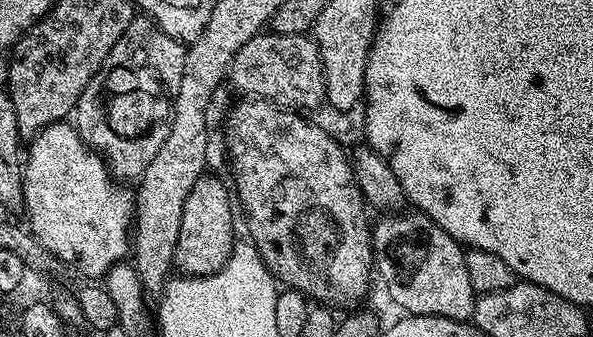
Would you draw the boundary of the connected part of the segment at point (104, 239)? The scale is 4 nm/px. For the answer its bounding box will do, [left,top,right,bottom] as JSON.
[22,120,135,279]

